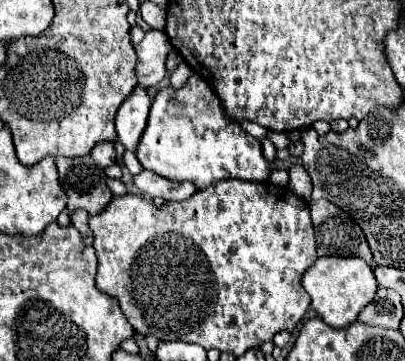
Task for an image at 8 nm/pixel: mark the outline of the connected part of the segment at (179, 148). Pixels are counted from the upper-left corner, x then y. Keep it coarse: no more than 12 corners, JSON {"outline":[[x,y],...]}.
{"outline":[[193,74],[157,92],[143,168],[199,190],[265,182],[259,140]]}

